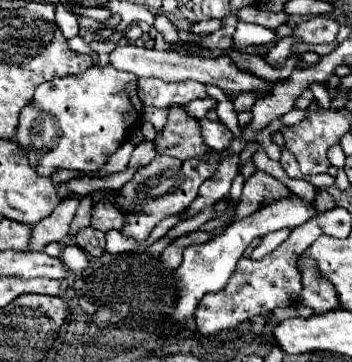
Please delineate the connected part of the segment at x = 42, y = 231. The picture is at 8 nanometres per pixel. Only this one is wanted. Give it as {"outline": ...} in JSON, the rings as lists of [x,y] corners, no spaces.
{"outline":[[[78,195],[64,197],[50,217],[32,225],[28,251],[44,251],[44,245],[62,241],[68,235],[68,229],[70,229],[74,213],[78,209],[78,203],[80,203]]]}

